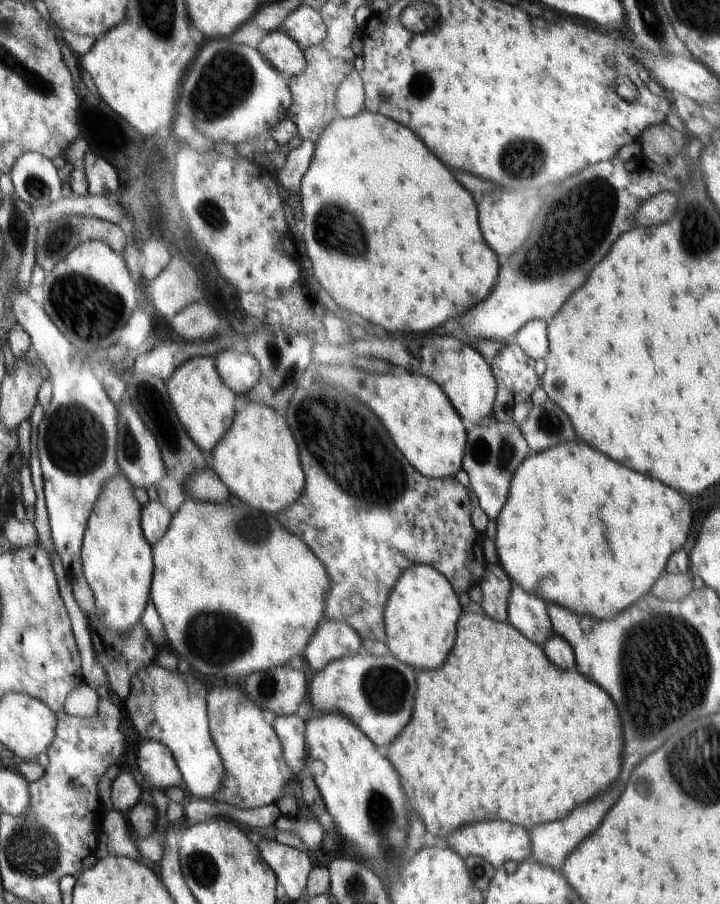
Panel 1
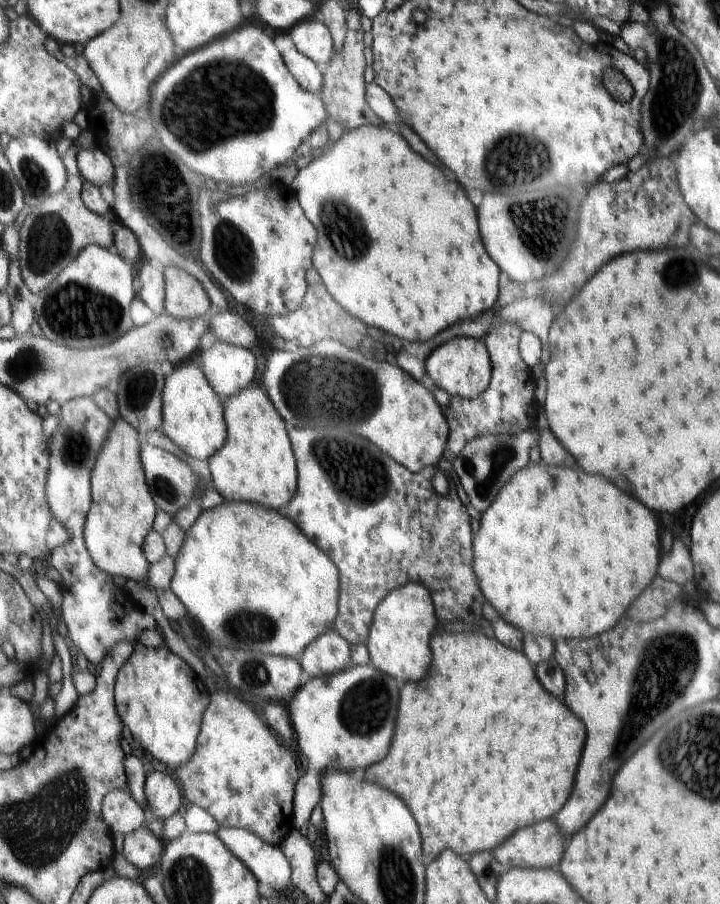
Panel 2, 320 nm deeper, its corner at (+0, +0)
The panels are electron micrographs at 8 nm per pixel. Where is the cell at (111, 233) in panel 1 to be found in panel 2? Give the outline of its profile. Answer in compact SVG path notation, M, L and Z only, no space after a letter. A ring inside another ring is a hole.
M76 139L62 156L67 168L67 185L60 193L54 193L41 205L33 208L22 220L19 234L18 262L26 286L34 293L42 293L74 261L82 249L98 245L106 250L116 250L114 233L110 221L96 214L85 205L81 197L84 192L84 179L77 167Z

